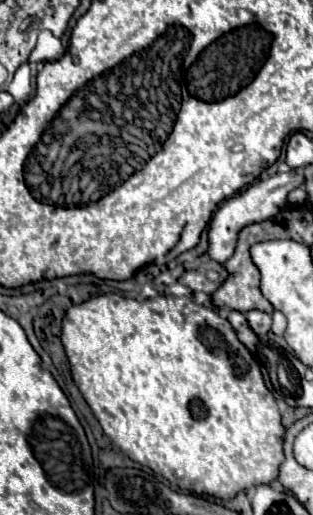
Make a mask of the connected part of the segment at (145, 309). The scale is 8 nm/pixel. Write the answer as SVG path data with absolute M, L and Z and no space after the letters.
M115 292L91 296L81 304L73 304L67 308L65 318L61 322L61 342L65 348L65 354L71 364L71 374L81 390L83 398L87 400L89 408L93 410L95 418L99 420L103 432L109 436L109 440L119 446L131 460L149 466L153 472L165 476L169 482L175 482L179 488L197 492L197 494L211 494L217 498L233 498L237 492L247 490L249 486L257 484L271 484L275 480L275 474L279 472L279 462L283 462L283 436L285 428L281 426L281 416L277 410L277 402L273 394L267 390L265 380L261 376L261 368L253 354L247 350L247 346L237 338L235 328L229 324L227 318L221 318L215 308L205 308L197 304L191 296L173 296L173 294L159 294L157 298L147 300L135 300L125 298Z

